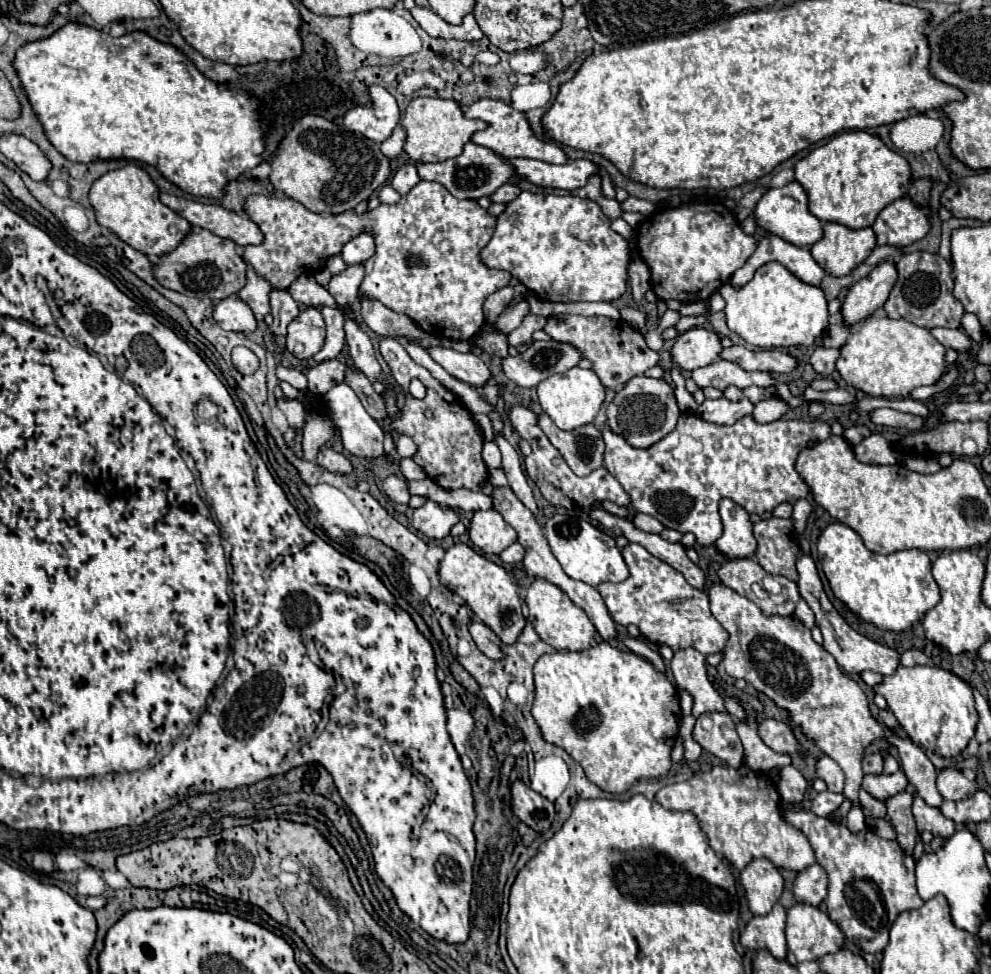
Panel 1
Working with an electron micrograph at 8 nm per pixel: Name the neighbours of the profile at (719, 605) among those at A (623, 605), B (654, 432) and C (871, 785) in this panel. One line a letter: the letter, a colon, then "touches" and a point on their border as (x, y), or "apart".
A: touches (717, 620)
B: apart
C: touches (905, 774)

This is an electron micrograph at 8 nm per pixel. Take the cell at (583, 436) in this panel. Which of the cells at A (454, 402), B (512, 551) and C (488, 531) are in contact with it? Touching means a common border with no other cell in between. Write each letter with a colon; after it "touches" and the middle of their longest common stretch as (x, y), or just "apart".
A: apart
B: apart
C: apart

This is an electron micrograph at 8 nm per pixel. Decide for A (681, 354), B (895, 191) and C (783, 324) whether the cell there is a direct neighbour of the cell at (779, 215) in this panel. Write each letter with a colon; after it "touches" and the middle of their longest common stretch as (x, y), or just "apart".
A: apart
B: touches (808, 201)
C: apart

